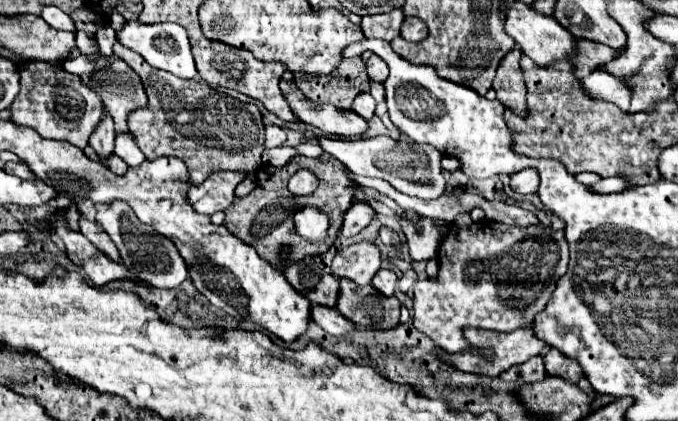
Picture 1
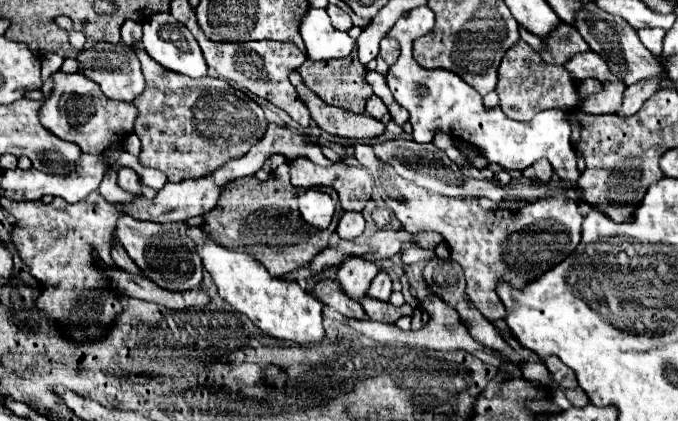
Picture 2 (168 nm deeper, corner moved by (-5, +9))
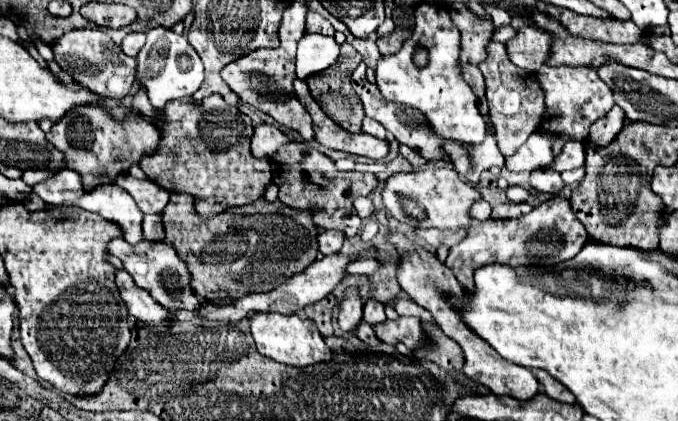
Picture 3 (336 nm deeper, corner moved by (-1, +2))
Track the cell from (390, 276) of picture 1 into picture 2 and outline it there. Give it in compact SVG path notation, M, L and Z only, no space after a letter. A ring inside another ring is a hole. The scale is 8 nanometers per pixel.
M378 272L378 276L372 280L370 284L370 290L368 290L368 296L370 298L376 298L376 300L382 300L386 302L392 294L392 282L388 278L386 272Z

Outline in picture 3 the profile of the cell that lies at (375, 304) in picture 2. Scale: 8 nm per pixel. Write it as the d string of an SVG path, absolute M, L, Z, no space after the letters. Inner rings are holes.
M398 317L394 321L386 319L384 323L378 323L374 331L378 339L390 345L396 345L398 341L402 341L408 349L424 345L424 333L420 329L420 319L416 317Z

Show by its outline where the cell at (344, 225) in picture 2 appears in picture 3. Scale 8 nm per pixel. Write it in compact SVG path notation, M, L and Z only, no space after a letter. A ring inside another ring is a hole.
M320 231L318 235L318 247L322 255L332 255L342 249L344 243L344 233L342 231Z

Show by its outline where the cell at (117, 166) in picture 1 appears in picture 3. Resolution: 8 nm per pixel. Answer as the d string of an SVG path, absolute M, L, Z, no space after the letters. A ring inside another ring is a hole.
M108 183L108 185L100 185L94 191L90 191L88 195L84 195L84 199L62 205L46 204L44 210L53 211L66 206L78 206L100 213L104 219L120 223L124 227L124 239L128 243L138 243L142 239L142 217L144 213L138 209L136 201L132 199L132 195L128 191L124 191L122 187L118 187L116 183Z

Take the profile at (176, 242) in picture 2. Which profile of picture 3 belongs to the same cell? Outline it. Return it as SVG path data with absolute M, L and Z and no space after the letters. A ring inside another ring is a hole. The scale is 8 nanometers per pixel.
M116 238L112 240L112 243L108 243L108 251L124 263L124 269L134 277L138 287L150 291L152 297L160 305L164 305L166 309L170 309L170 311L174 311L174 309L190 309L190 311L194 311L194 309L200 307L200 297L196 297L196 293L194 293L194 289L190 285L192 275L190 275L186 263L176 253L172 243L142 239L140 243L130 245L123 238Z

